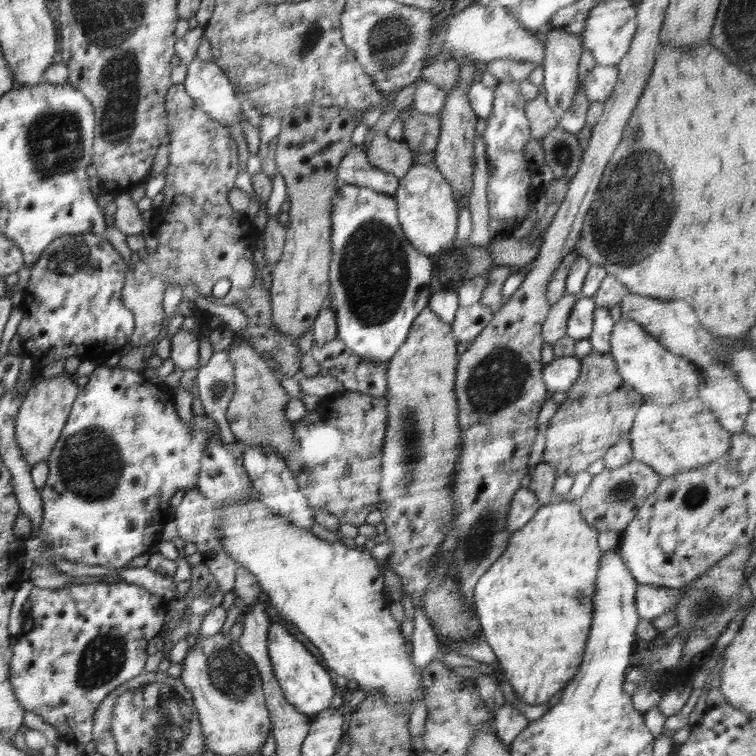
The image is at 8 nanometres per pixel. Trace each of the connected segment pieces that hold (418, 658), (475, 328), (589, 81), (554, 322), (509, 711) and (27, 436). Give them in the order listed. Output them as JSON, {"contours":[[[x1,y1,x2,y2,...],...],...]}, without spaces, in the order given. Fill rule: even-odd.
{"contours":[[[414,608,414,610,414,631,411,638,413,649,410,653,410,658,412,658,410,662,414,669,424,669,424,666,436,659,442,648,436,632,424,616,422,608]],[[480,302,470,306,459,306,451,322,454,338,457,342,472,342,482,328,490,322,492,310]],[[596,66,584,77,584,90,589,104,608,100,617,83,617,66]],[[564,293,560,300,554,305,550,305,546,320,542,326,541,337,544,342,553,345,556,340,560,340,566,335,568,316,579,300,580,294]],[[505,702,500,708,494,710,493,726,498,740,506,744,506,748,529,725,528,719,513,704]],[[68,373,56,377,42,379,39,377,23,398,20,409,14,418,15,440,22,459,32,468,46,461,53,453,57,441,61,439,74,400,78,397,76,377]]]}

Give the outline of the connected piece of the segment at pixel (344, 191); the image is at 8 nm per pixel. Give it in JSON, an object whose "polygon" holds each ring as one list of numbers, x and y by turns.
{"polygon":[[347,184,338,189,330,211,331,255,329,272,330,310,335,312,337,337,346,348,363,360,387,365,398,352,414,324,414,319,429,303,432,262,429,255,418,252,404,236,394,197,373,189]]}

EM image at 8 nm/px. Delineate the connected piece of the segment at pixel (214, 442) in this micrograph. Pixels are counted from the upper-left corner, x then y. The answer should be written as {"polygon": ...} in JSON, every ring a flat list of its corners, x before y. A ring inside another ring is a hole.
{"polygon":[[218,428,218,434,209,436,206,449,202,452,195,488,206,498,216,500,219,503,232,504,232,502,242,501,242,505,244,505,244,501,250,501,250,487,252,484,248,474,242,464,239,464,233,454,228,451,226,443,221,440]]}

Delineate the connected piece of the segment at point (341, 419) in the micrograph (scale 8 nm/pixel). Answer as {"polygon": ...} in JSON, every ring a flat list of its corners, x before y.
{"polygon":[[346,392,342,394,342,398,336,398,338,402,340,402,340,410,336,412,334,408,332,408,332,418,328,418,328,420,334,420,334,422,338,422,338,428,324,428,324,422,322,422,322,428,320,428,320,422,316,422,316,424,308,424,306,420,304,420,304,426,302,426,302,420,298,420,293,423,293,440,290,440,290,449,289,454,285,458,286,465,288,469,291,471,292,475,294,475,294,479,298,481,298,488,301,490,305,499,307,500,307,505,314,507,316,509,325,508,328,512,337,516,340,524,352,524,357,528,362,524,368,522,367,516,374,512,374,510,378,509,378,505,380,505,380,483,382,480,382,458,383,458,383,449,384,449,384,438,387,428,387,400,385,397,374,397,370,395,365,395,358,392]]}

